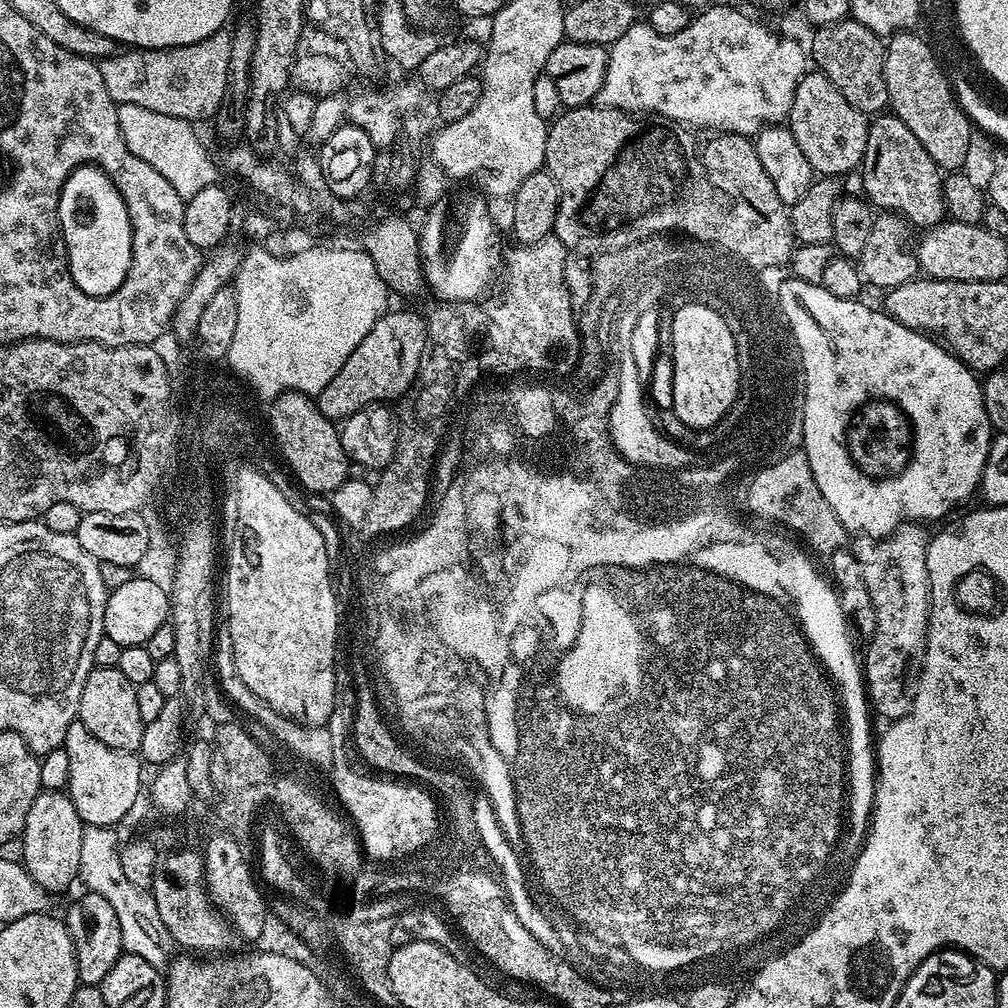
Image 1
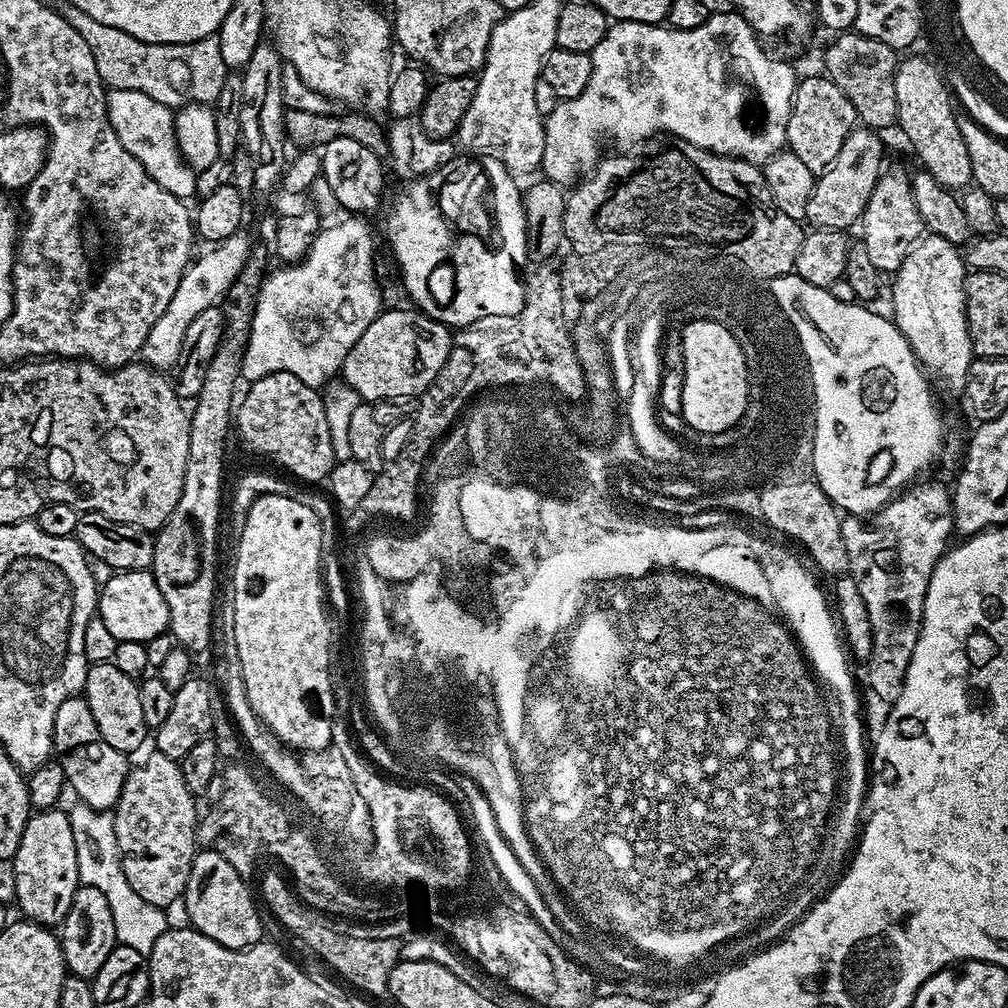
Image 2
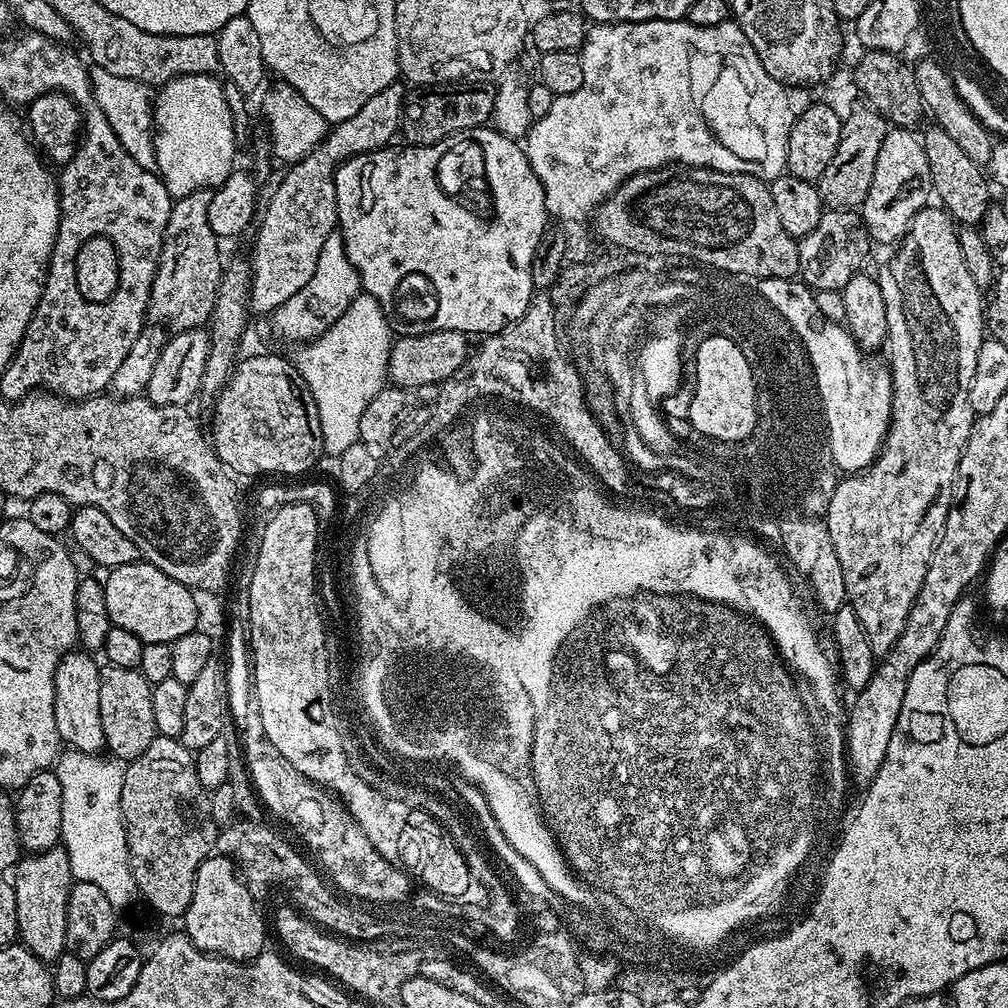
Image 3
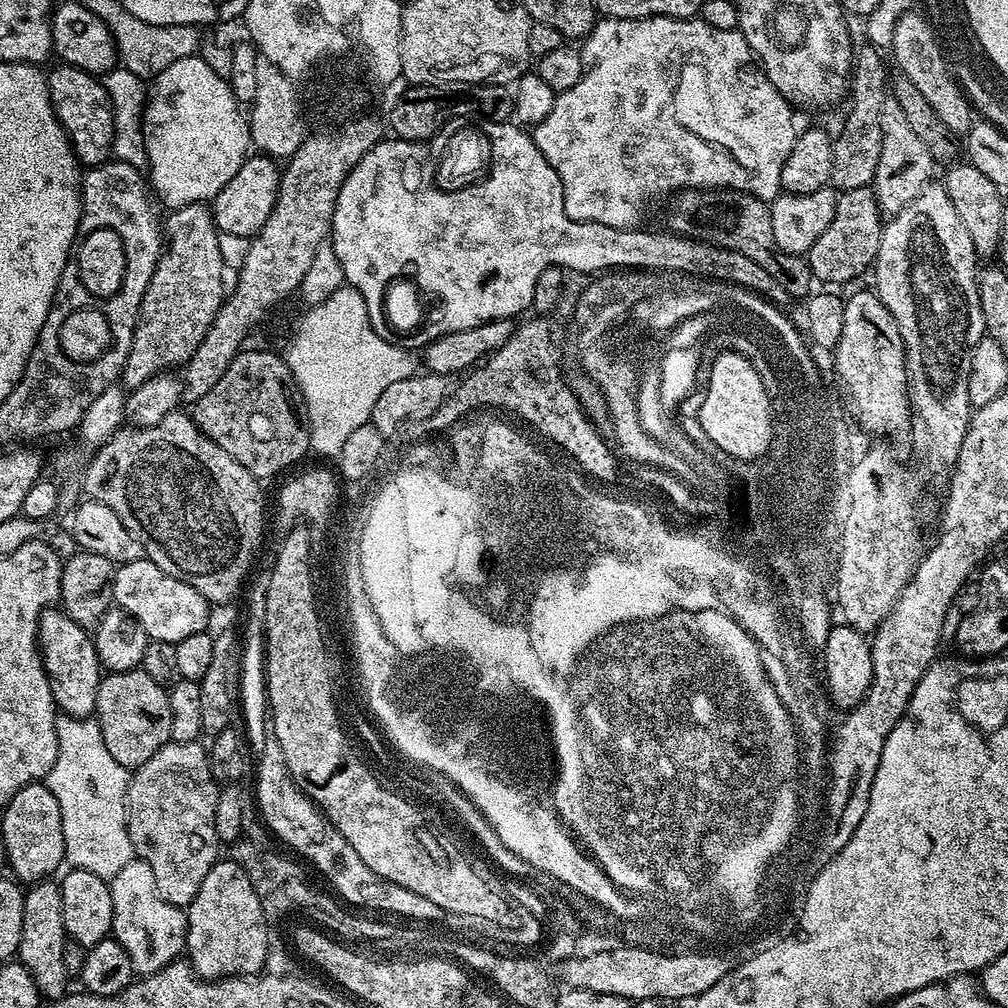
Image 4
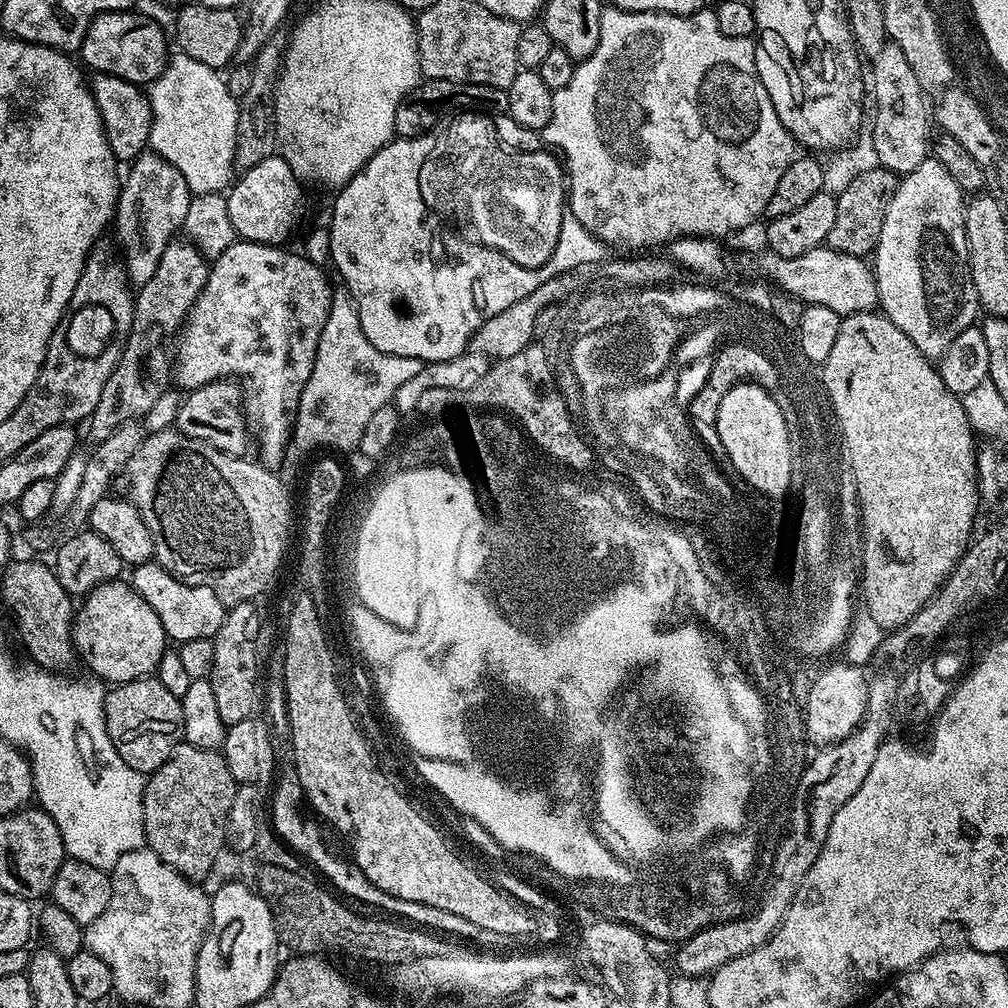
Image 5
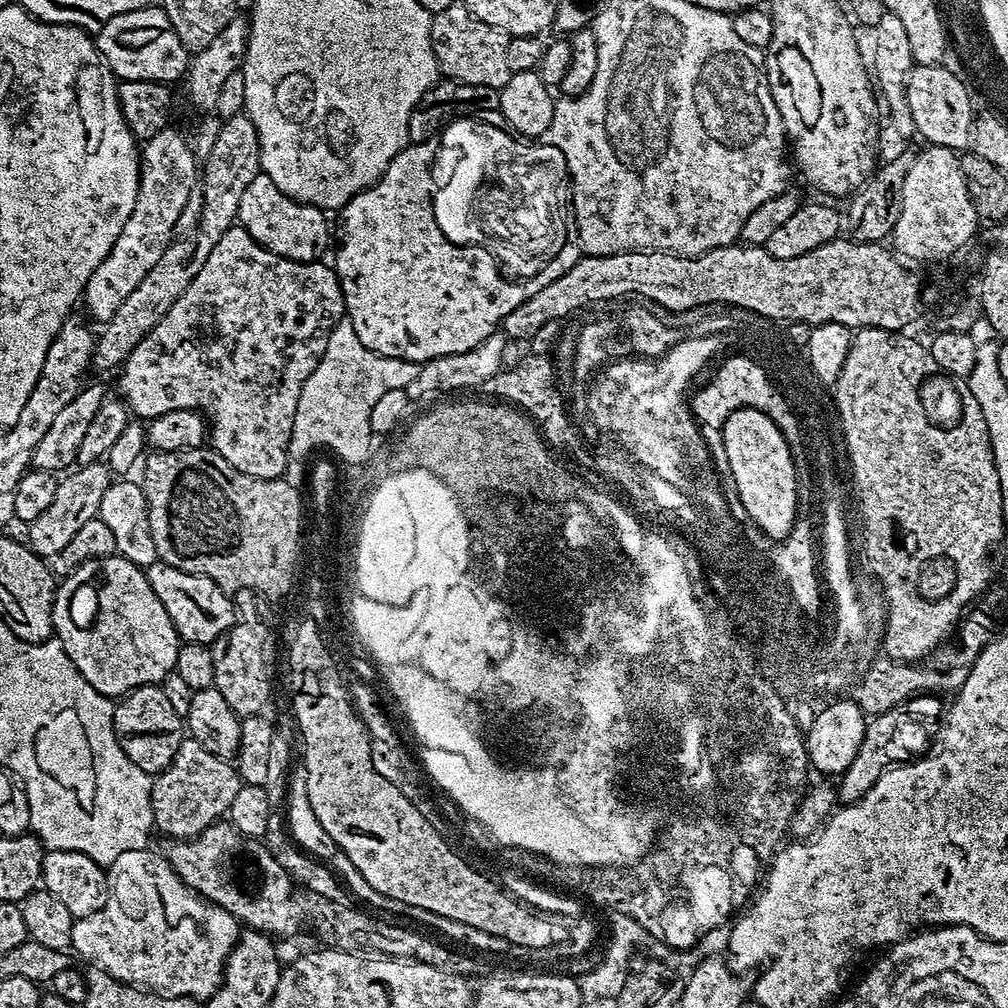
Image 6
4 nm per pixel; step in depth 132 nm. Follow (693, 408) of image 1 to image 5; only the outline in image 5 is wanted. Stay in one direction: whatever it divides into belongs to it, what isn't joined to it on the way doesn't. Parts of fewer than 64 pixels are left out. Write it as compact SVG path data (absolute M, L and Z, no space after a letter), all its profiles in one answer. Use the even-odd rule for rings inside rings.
M741 382L732 386L718 406L716 421L714 423L716 436L732 463L732 468L737 472L739 479L745 484L756 488L771 489L781 488L786 490L794 480L794 461L791 438L787 434L786 420L774 398L764 388L756 383Z

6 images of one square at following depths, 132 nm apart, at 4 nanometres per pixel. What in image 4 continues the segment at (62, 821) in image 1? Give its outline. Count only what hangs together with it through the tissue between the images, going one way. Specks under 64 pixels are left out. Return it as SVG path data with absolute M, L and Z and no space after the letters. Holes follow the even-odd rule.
M46 879L31 885L24 892L22 938L20 939L18 960L30 974L30 978L34 978L41 997L48 1002L59 1000L69 991L70 974L66 970L66 965L62 962L65 939L59 883Z

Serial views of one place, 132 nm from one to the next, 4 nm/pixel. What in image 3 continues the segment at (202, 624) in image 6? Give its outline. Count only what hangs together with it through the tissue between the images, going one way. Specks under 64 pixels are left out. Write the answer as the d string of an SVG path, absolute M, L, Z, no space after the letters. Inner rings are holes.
M137 562L135 564L123 564L111 569L107 576L108 580L103 581L106 610L110 614L113 625L122 630L130 630L130 634L138 637L144 645L154 642L171 644L173 640L182 638L182 634L197 631L195 604L192 597L193 589L187 588L182 582L178 582L174 578L170 578L170 574L158 570L147 562Z

